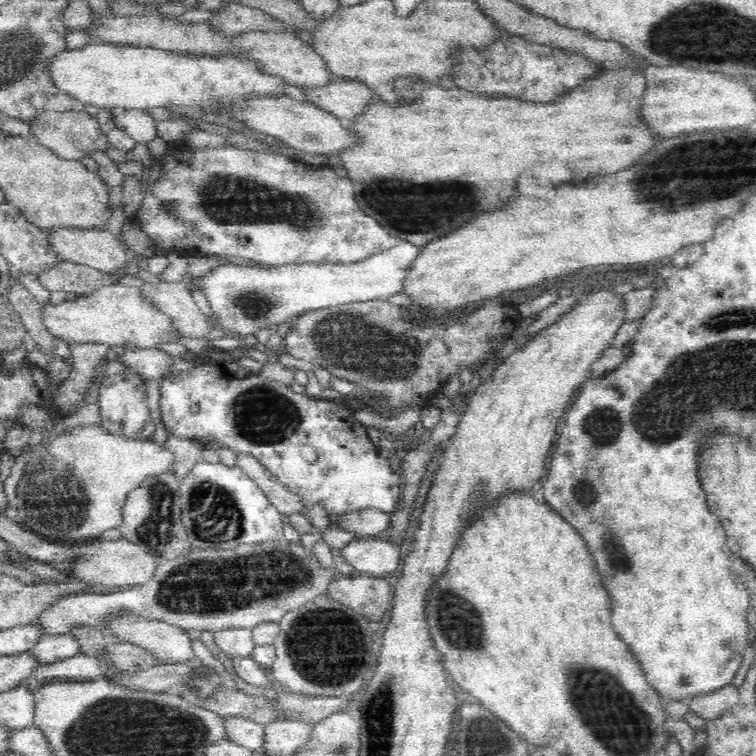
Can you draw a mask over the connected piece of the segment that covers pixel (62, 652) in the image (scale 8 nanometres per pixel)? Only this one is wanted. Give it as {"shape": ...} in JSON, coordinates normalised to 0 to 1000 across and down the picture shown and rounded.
{"shape":[[[90,836],[74,841],[56,839],[49,851],[45,851],[36,860],[36,864],[46,870],[53,880],[65,880],[70,876],[106,865],[107,854],[101,845]]]}

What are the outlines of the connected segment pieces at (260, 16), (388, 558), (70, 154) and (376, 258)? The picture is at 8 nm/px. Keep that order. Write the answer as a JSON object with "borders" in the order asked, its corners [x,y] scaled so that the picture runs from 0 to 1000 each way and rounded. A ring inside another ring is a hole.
{"borders":[[[[312,3],[300,4],[300,11],[287,20],[278,21],[275,30],[280,30],[291,41],[299,41],[302,46],[328,38],[376,40],[381,37],[374,28],[365,26],[358,19]]],[[[504,712],[463,713],[447,726],[450,738],[468,751],[470,761],[513,765],[532,745],[537,722],[526,722]]],[[[66,146],[45,153],[36,164],[42,175],[40,179],[46,183],[50,190],[65,196],[74,206],[87,212],[107,212],[119,201],[139,201],[146,193],[142,180],[132,172],[128,156],[119,153],[110,146],[90,146],[87,148]]],[[[528,319],[525,325],[501,333],[488,343],[470,348],[376,348],[352,349],[341,345],[307,344],[302,349],[291,349],[275,357],[270,365],[258,370],[265,386],[270,390],[279,410],[288,419],[291,433],[306,438],[313,444],[324,446],[341,442],[344,437],[354,437],[369,429],[386,431],[407,413],[450,405],[474,398],[513,396],[516,389],[526,389],[532,378],[532,369],[540,351],[554,335],[554,327],[537,319]]]]}

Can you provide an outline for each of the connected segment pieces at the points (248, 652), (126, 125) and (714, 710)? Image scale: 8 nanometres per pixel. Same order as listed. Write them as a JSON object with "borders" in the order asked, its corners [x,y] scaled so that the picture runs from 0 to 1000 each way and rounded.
{"borders":[[[[304,829],[282,836],[286,854],[302,868],[310,870],[333,870],[337,852],[329,831]]],[[[146,143],[146,155],[153,168],[163,171],[169,180],[190,193],[208,180],[206,161],[192,146],[183,143]]],[[[966,903],[952,913],[921,921],[910,930],[913,942],[938,955],[963,946],[963,940],[978,930],[978,915],[975,907]]]]}

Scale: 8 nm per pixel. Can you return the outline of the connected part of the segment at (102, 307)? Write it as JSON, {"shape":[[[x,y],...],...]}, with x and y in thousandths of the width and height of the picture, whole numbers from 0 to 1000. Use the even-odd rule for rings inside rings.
{"shape":[[[143,376],[103,390],[99,397],[78,402],[61,399],[53,407],[57,434],[70,446],[87,452],[90,459],[115,456],[119,452],[148,458],[208,460],[216,454],[235,455],[238,440],[225,430],[228,422],[212,414],[200,399],[190,397],[184,380]]]}

